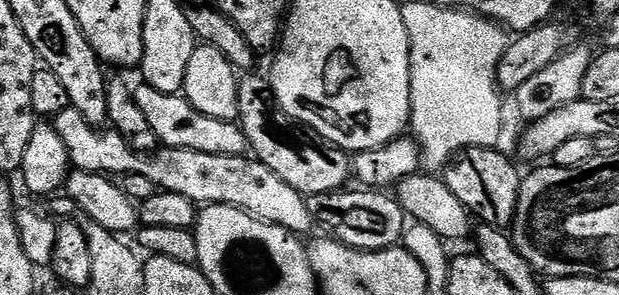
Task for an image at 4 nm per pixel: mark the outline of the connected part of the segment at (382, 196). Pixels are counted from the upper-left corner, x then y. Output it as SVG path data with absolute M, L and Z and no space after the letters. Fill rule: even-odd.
M365 187L343 188L332 193L316 193L306 197L308 211L319 226L331 229L333 236L355 249L393 249L403 240L408 228L406 212L389 192Z

